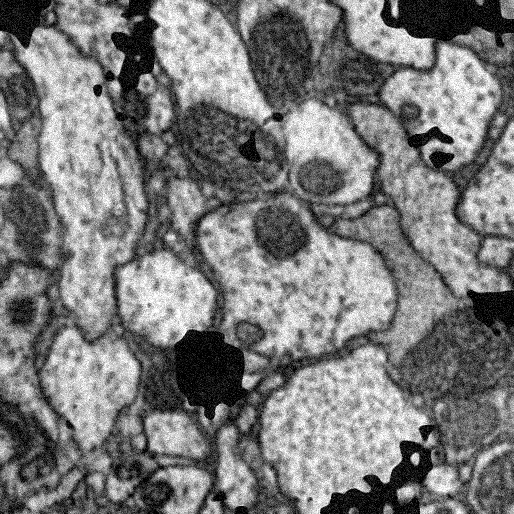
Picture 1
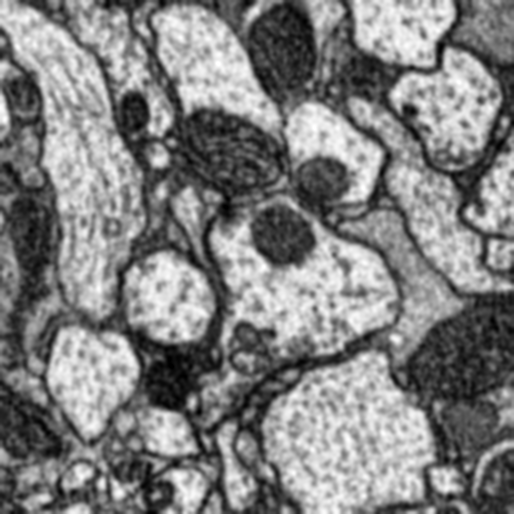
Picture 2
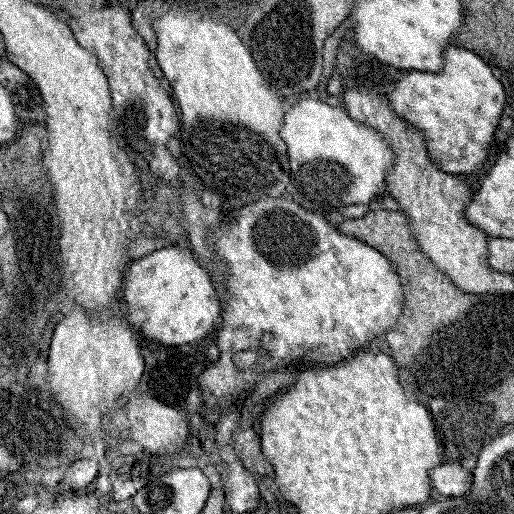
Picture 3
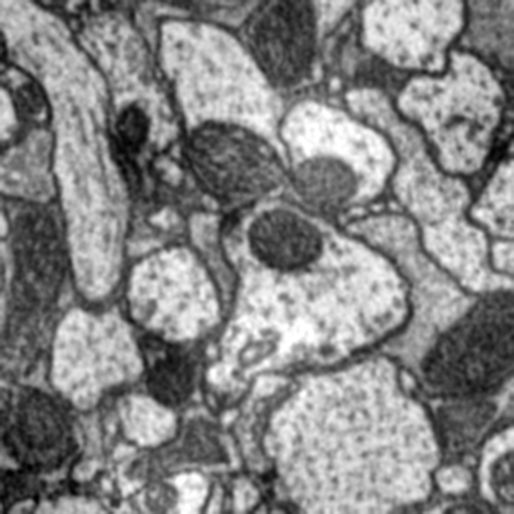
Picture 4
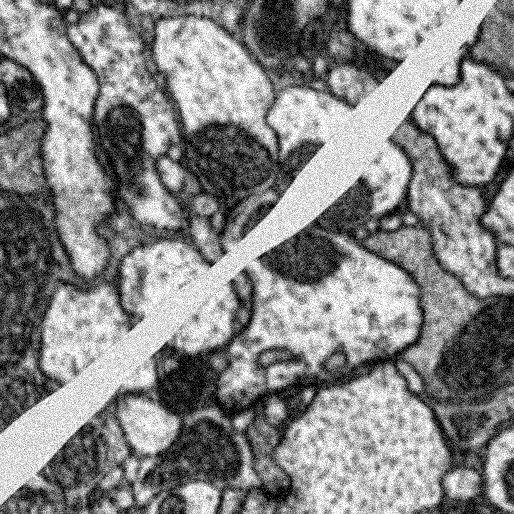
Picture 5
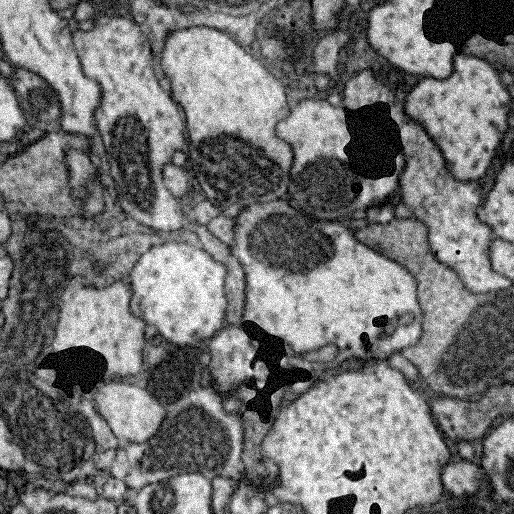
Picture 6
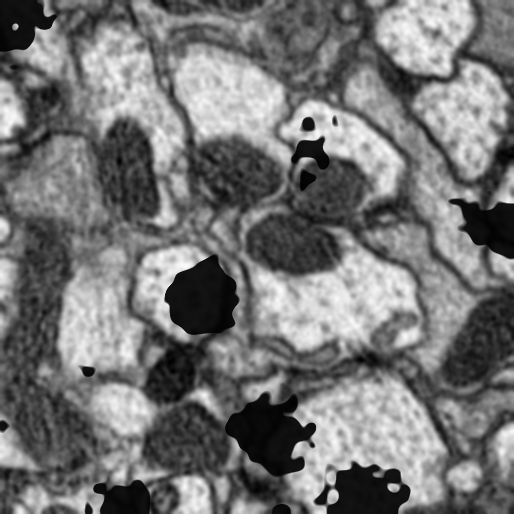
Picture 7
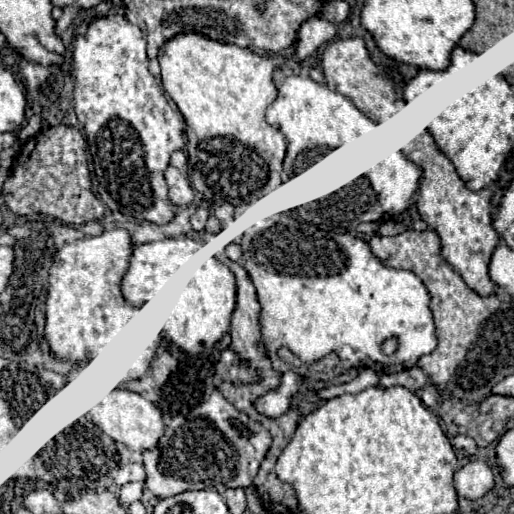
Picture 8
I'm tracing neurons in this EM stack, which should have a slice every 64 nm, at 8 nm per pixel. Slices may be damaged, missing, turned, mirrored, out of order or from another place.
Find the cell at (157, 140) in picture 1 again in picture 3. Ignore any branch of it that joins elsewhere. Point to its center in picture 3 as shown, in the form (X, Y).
(162, 163)

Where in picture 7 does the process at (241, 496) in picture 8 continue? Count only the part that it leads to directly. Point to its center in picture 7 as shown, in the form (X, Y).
(222, 484)

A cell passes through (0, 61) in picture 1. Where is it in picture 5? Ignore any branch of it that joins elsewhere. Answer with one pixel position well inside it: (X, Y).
(22, 91)

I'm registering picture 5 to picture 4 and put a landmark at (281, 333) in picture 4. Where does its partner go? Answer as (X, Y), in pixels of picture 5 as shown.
(292, 343)

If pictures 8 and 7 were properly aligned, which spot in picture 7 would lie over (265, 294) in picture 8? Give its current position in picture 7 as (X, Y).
(261, 289)

